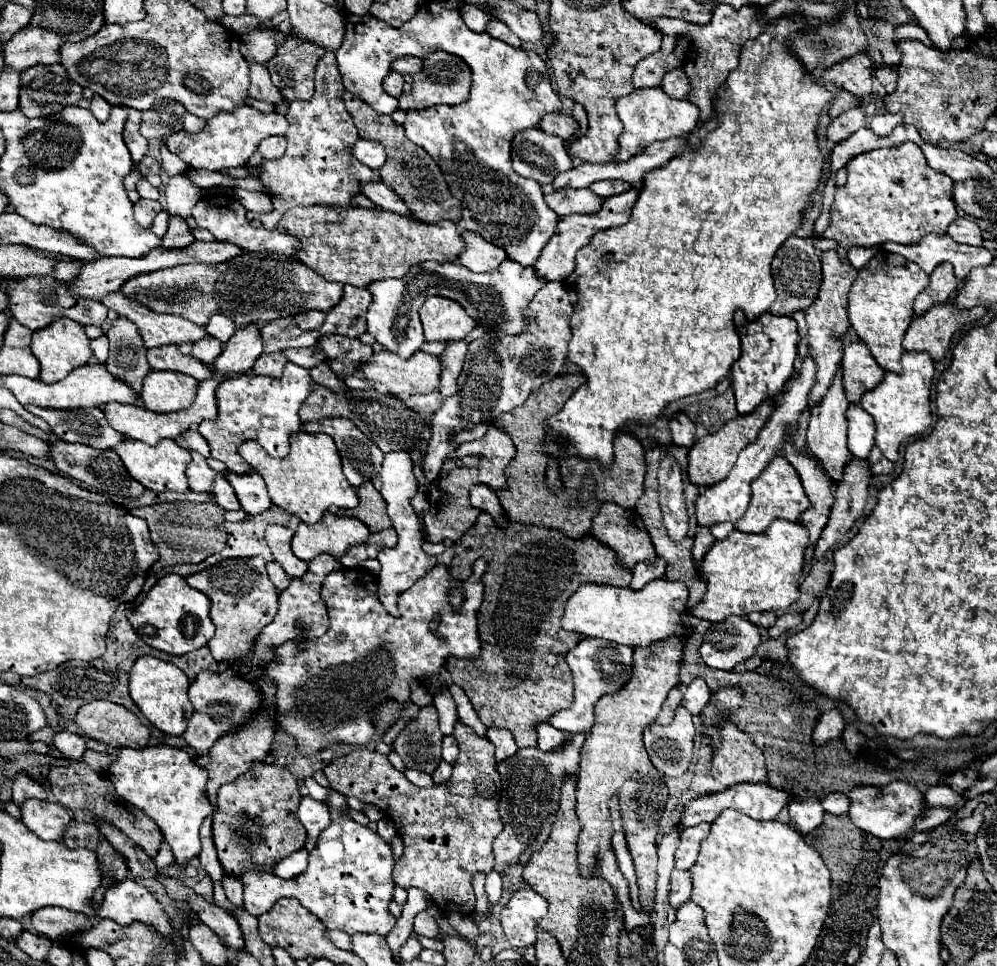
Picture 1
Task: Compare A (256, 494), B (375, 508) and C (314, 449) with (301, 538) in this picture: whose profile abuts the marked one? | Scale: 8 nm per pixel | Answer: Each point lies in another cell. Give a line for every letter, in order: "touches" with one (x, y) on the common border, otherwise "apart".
A: apart
B: touches (353, 517)
C: touches (315, 522)

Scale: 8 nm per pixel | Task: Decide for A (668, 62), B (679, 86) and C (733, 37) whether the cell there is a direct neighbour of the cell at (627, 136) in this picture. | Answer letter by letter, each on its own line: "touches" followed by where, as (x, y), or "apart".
A: touches (647, 87)
B: touches (670, 95)
C: touches (697, 107)

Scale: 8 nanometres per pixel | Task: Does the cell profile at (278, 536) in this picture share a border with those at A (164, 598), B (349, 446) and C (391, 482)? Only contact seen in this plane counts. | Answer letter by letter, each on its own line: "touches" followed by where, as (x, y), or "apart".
A: apart
B: apart
C: apart

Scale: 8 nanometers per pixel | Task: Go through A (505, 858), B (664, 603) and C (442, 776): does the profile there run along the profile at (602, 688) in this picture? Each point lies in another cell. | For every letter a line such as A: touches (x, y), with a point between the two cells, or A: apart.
A: touches (575, 733)
B: touches (609, 640)
C: apart

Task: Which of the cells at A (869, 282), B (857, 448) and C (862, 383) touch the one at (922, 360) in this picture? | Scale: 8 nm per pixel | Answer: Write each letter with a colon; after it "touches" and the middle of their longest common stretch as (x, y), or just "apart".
A: touches (901, 367)
B: touches (873, 421)
C: touches (874, 387)

